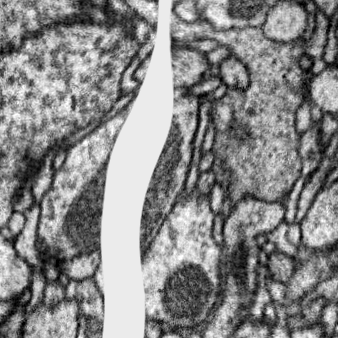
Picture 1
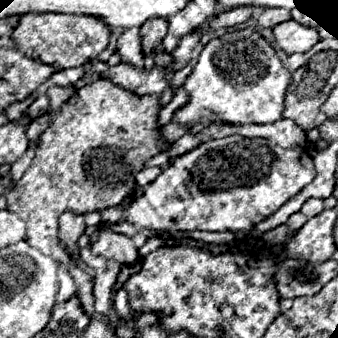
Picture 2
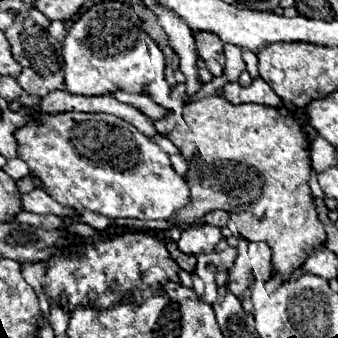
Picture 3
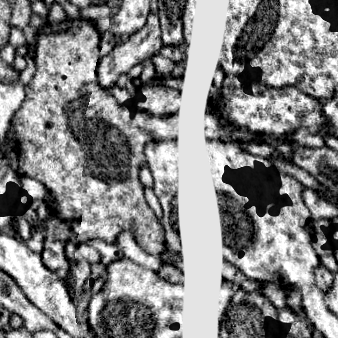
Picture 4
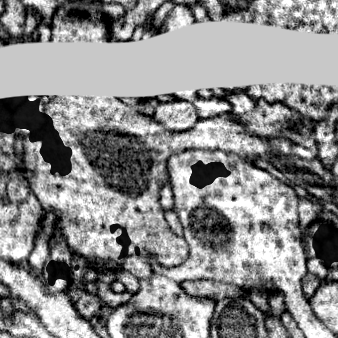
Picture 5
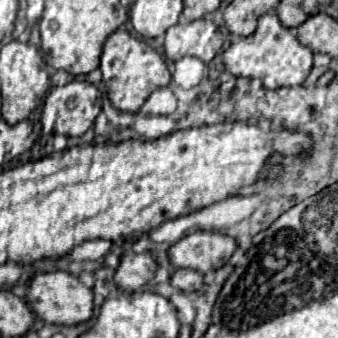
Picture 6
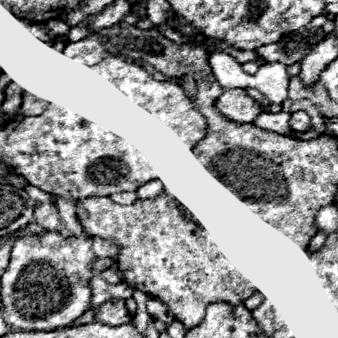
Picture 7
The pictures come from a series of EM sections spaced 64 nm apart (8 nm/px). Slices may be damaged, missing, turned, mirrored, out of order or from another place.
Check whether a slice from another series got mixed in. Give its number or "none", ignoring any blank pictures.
6

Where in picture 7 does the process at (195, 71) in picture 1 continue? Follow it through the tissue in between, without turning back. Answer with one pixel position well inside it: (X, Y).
(236, 105)

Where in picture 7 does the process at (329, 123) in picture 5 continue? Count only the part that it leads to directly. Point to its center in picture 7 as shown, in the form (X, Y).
(115, 12)

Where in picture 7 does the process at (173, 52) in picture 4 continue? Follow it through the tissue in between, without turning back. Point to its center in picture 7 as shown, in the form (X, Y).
(243, 57)

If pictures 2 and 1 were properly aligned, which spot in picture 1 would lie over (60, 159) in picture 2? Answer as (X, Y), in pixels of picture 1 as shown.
(279, 112)

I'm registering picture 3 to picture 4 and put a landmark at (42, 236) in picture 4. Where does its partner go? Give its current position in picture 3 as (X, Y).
(227, 58)

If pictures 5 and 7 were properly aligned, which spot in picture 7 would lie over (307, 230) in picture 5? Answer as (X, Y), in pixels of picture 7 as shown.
(27, 108)

